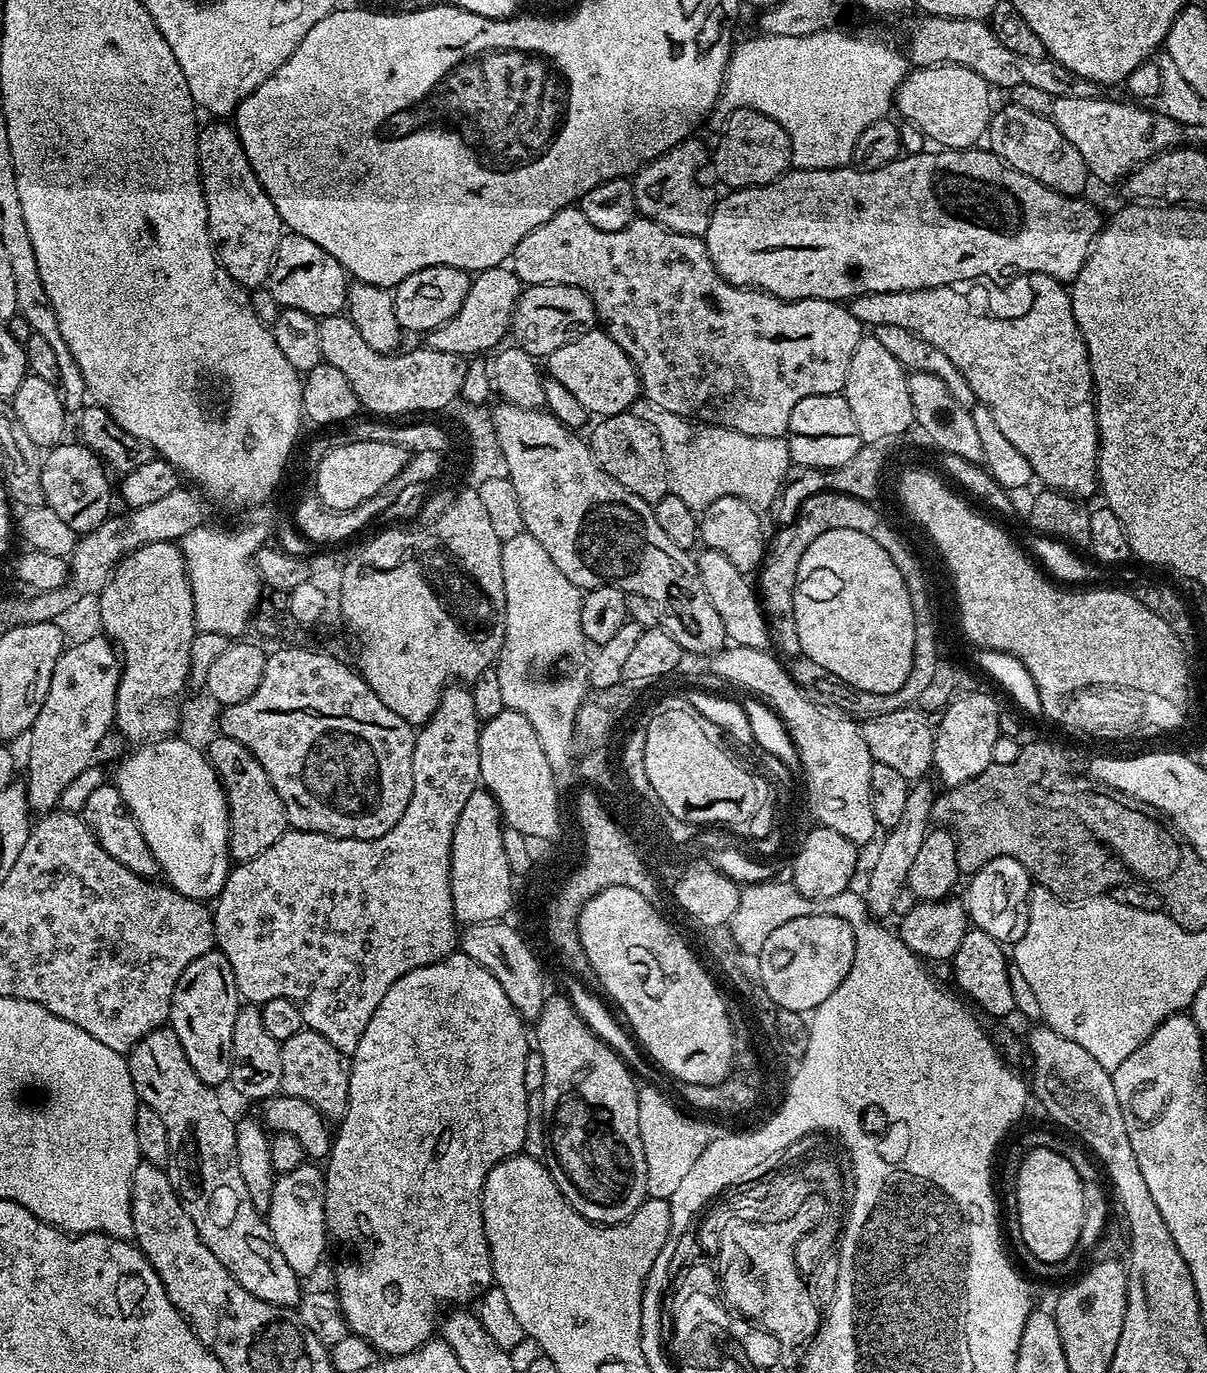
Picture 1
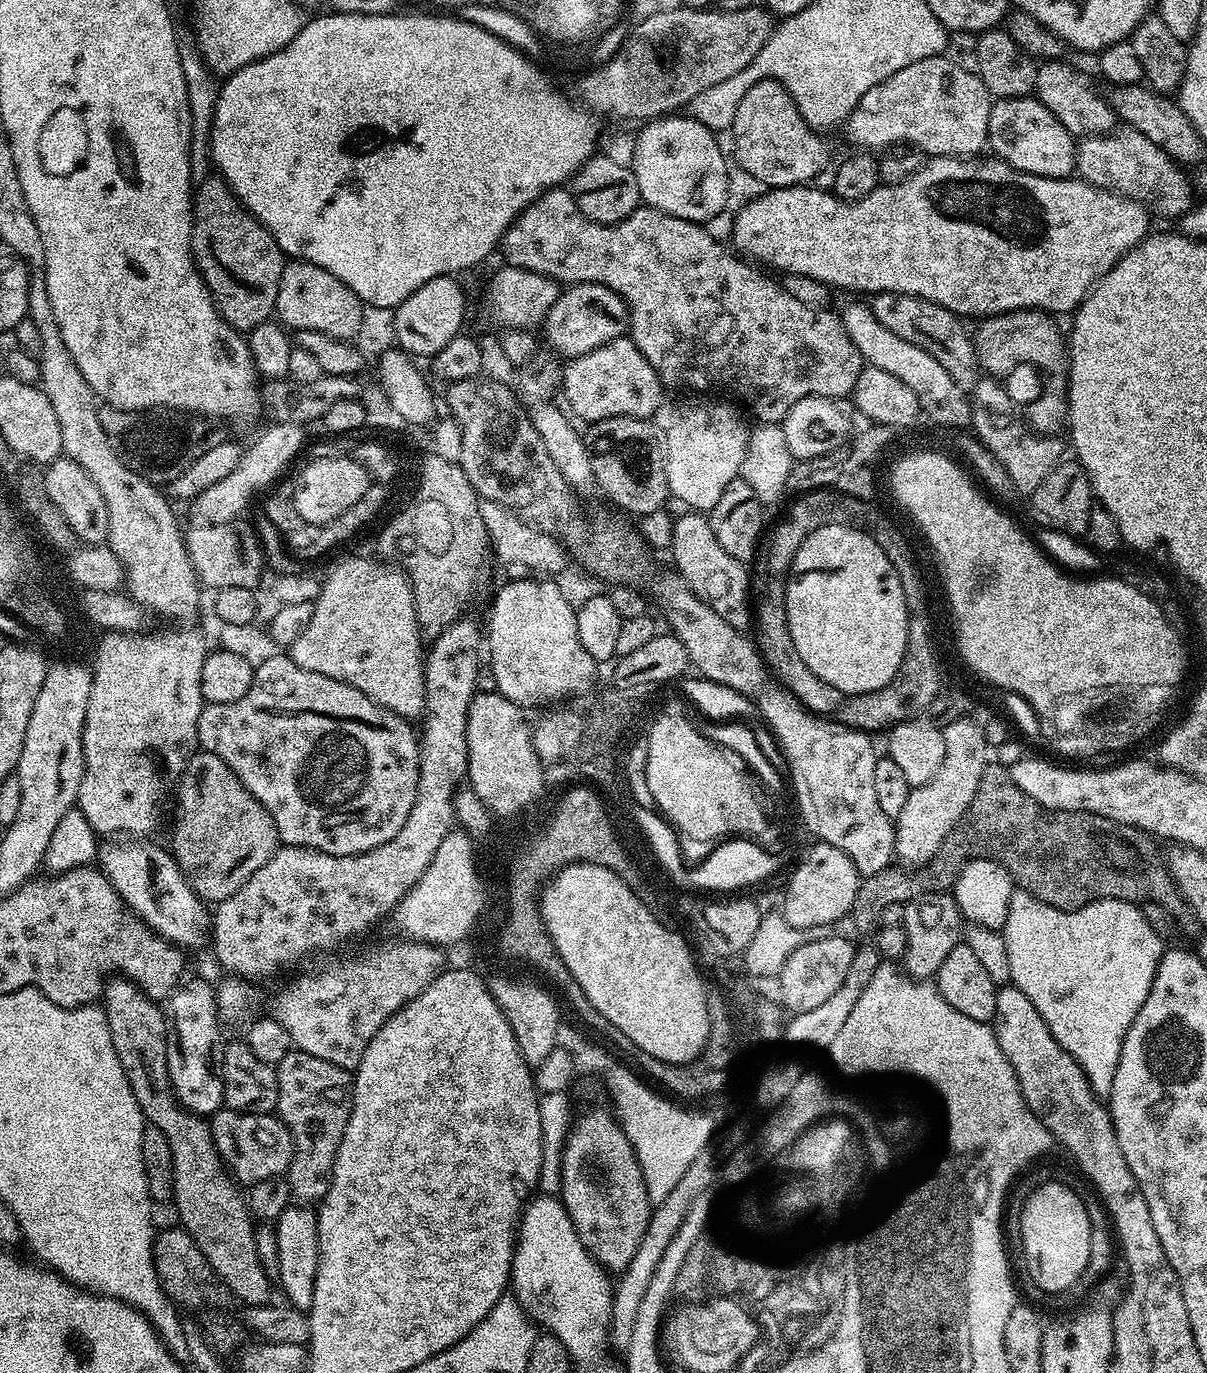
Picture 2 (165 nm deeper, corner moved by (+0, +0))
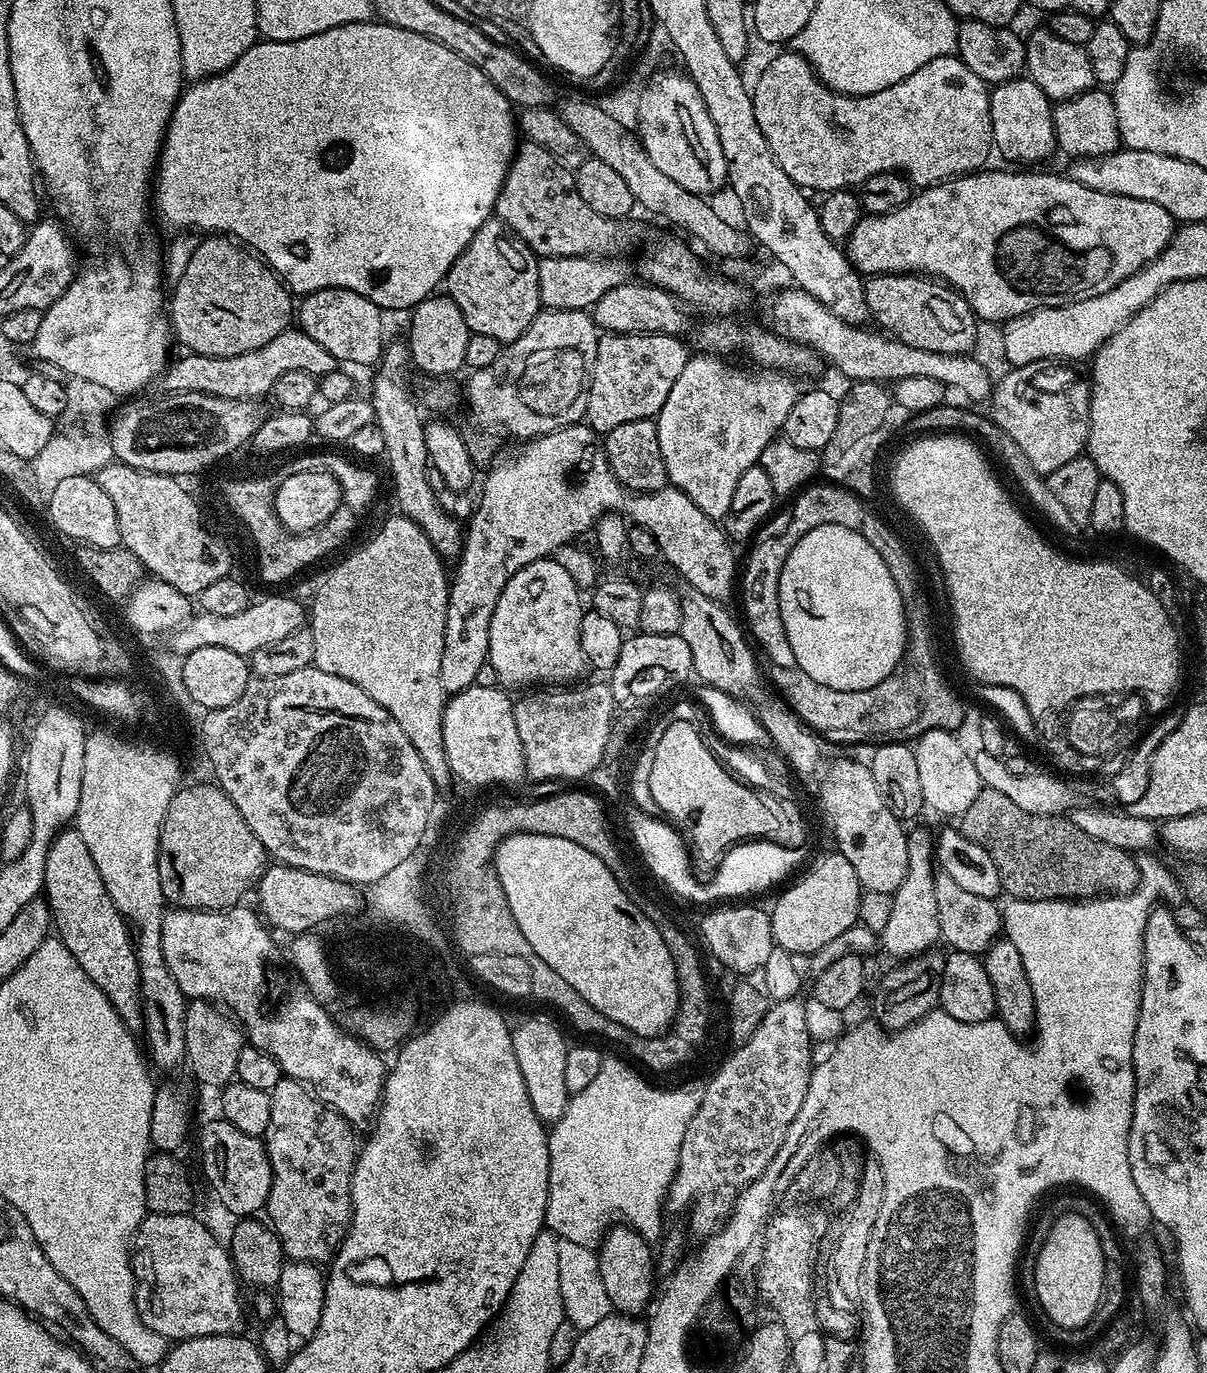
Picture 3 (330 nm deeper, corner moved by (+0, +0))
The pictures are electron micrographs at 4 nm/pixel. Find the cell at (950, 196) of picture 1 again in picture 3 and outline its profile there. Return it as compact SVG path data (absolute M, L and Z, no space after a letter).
M977 170L967 173L966 178L953 178L943 186L931 184L929 188L921 188L913 195L911 201L895 208L893 212L882 214L879 218L865 215L857 222L846 241L848 261L856 267L856 271L869 276L890 276L893 274L923 274L929 278L939 278L948 287L956 289L975 311L977 317L1004 316L1007 321L1015 316L1024 316L1037 308L1057 308L1063 304L1071 304L1074 300L1094 298L1098 292L1105 292L1118 282L1130 278L1137 268L1149 264L1152 259L1172 241L1173 221L1166 210L1157 204L1144 204L1142 198L1126 198L1125 196L1103 196L1098 190L1082 188L1078 182L1061 178L1055 180L1048 172L1040 170L1016 170L1020 172L988 172Z

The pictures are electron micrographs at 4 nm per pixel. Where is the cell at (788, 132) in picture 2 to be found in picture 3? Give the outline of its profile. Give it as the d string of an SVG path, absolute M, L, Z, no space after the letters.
M795 50L784 51L788 52L774 57L761 70L760 77L756 80L756 85L753 83L750 91L752 94L752 105L754 106L754 118L766 138L770 150L774 154L778 166L782 166L782 170L786 170L786 174L790 174L790 178L799 188L805 190L811 190L813 188L814 191L820 192L819 194L827 194L840 189L855 189L857 186L863 185L865 180L869 180L871 176L879 172L901 172L917 189L921 189L929 188L931 184L943 185L953 178L963 177L965 174L983 169L987 165L984 163L988 160L988 151L991 153L994 148L992 142L990 102L988 101L990 88L989 85L978 78L978 74L971 72L961 62L959 56L953 54L934 58L930 62L926 62L926 66L922 66L922 70L914 70L914 74L910 74L910 78L906 78L886 90L878 90L869 96L843 96L841 92L836 92L832 88L828 88L817 78L816 71L809 66L808 59L805 56L800 55Z

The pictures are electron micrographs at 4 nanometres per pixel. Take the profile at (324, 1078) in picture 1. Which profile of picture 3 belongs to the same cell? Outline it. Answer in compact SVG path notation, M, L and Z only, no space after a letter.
M281 1078L272 1087L270 1095L270 1126L266 1126L262 1137L272 1167L272 1185L266 1205L267 1223L276 1231L289 1261L331 1261L352 1225L352 1175L358 1151L353 1125L342 1114L321 1104L299 1080Z

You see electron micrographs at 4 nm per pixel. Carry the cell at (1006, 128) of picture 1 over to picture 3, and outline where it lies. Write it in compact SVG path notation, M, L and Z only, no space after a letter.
M1031 78L1007 80L991 89L990 118L992 119L992 142L995 151L1001 152L1008 160L1017 160L1020 166L1036 166L1039 160L1057 151L1054 122L1052 121L1053 101L1049 100Z

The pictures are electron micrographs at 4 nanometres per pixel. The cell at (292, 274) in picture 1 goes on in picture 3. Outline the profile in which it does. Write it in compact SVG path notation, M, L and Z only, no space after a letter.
M323 288L317 292L307 293L301 300L304 301L301 304L299 301L298 304L300 331L310 334L310 338L314 338L314 342L318 342L318 346L330 350L330 354L334 354L334 358L341 365L372 363L375 365L379 361L381 351L386 343L385 337L380 337L384 332L384 320L380 317L383 316L382 309L374 302L370 302L370 298L345 288Z

